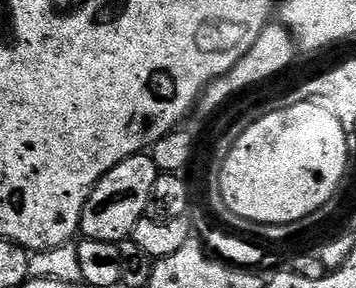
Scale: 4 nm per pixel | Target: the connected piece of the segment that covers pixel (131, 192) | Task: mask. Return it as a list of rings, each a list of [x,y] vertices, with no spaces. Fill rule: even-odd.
[[[149,155],[128,157],[123,163],[107,171],[107,175],[99,179],[99,183],[93,188],[83,207],[80,236],[91,241],[118,243],[132,238],[135,223],[139,223],[139,219],[146,216],[150,208],[158,172],[152,156]]]

